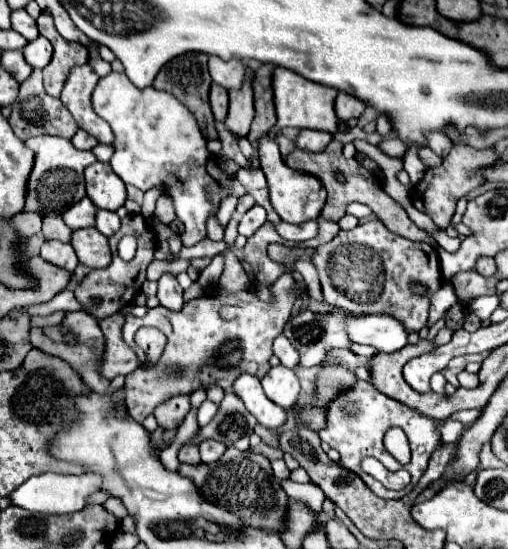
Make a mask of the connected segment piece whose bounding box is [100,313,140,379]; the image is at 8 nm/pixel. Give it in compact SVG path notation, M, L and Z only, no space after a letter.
M122 313L110 315L100 321L100 329L106 335L106 353L102 365L102 375L106 379L114 379L116 375L128 375L136 367L140 367L136 353L122 339L122 325L124 325Z

